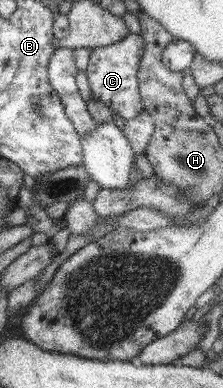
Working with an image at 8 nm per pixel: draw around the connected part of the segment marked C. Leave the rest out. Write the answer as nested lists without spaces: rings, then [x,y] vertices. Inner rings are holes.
[[[129,32],[113,44],[92,49],[84,69],[93,99],[109,107],[112,113],[119,115],[124,121],[133,119],[143,109],[137,83],[137,68],[143,56],[144,45],[145,41],[140,34]]]

